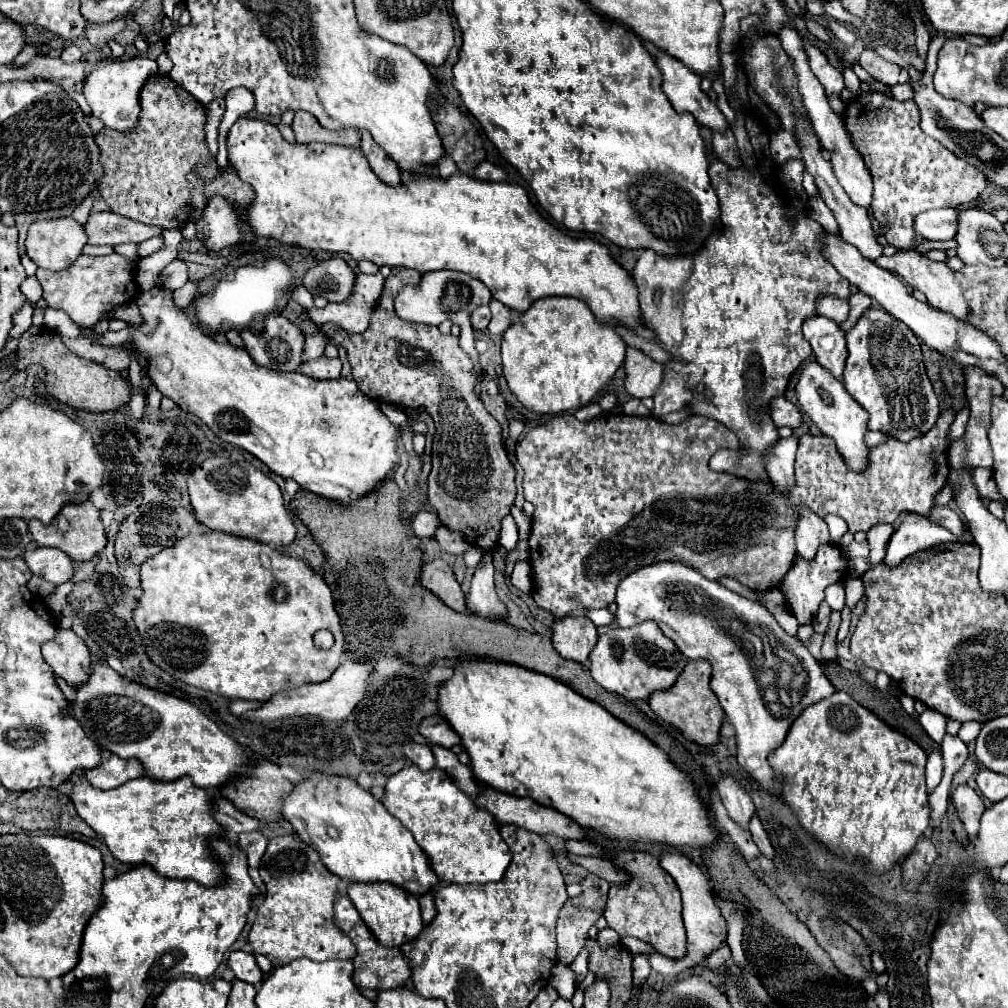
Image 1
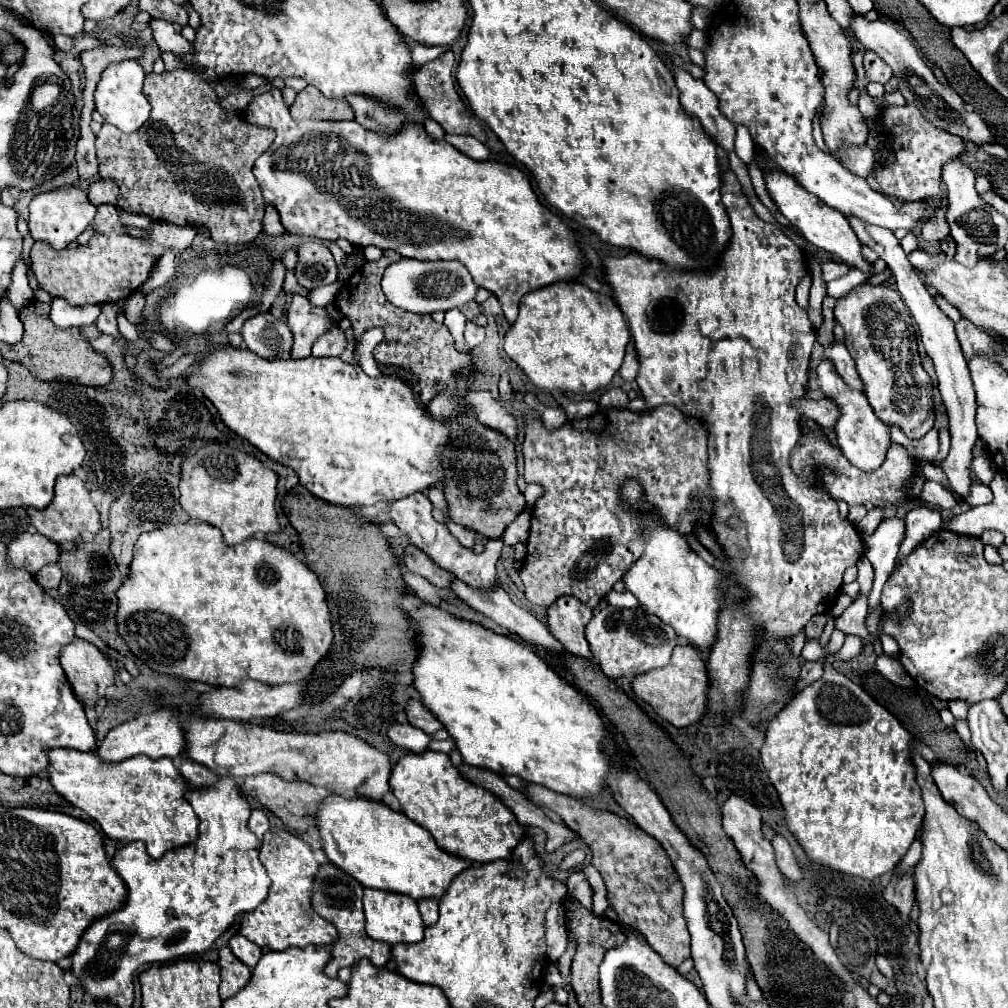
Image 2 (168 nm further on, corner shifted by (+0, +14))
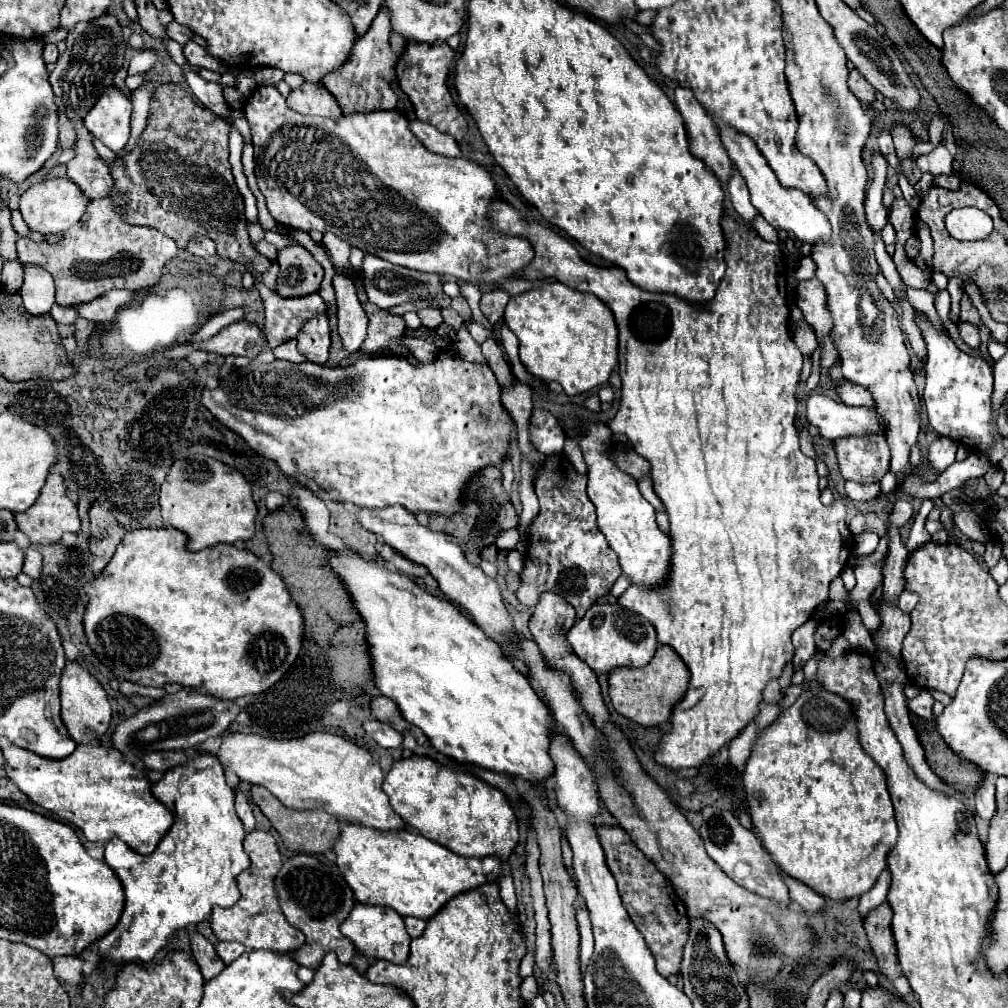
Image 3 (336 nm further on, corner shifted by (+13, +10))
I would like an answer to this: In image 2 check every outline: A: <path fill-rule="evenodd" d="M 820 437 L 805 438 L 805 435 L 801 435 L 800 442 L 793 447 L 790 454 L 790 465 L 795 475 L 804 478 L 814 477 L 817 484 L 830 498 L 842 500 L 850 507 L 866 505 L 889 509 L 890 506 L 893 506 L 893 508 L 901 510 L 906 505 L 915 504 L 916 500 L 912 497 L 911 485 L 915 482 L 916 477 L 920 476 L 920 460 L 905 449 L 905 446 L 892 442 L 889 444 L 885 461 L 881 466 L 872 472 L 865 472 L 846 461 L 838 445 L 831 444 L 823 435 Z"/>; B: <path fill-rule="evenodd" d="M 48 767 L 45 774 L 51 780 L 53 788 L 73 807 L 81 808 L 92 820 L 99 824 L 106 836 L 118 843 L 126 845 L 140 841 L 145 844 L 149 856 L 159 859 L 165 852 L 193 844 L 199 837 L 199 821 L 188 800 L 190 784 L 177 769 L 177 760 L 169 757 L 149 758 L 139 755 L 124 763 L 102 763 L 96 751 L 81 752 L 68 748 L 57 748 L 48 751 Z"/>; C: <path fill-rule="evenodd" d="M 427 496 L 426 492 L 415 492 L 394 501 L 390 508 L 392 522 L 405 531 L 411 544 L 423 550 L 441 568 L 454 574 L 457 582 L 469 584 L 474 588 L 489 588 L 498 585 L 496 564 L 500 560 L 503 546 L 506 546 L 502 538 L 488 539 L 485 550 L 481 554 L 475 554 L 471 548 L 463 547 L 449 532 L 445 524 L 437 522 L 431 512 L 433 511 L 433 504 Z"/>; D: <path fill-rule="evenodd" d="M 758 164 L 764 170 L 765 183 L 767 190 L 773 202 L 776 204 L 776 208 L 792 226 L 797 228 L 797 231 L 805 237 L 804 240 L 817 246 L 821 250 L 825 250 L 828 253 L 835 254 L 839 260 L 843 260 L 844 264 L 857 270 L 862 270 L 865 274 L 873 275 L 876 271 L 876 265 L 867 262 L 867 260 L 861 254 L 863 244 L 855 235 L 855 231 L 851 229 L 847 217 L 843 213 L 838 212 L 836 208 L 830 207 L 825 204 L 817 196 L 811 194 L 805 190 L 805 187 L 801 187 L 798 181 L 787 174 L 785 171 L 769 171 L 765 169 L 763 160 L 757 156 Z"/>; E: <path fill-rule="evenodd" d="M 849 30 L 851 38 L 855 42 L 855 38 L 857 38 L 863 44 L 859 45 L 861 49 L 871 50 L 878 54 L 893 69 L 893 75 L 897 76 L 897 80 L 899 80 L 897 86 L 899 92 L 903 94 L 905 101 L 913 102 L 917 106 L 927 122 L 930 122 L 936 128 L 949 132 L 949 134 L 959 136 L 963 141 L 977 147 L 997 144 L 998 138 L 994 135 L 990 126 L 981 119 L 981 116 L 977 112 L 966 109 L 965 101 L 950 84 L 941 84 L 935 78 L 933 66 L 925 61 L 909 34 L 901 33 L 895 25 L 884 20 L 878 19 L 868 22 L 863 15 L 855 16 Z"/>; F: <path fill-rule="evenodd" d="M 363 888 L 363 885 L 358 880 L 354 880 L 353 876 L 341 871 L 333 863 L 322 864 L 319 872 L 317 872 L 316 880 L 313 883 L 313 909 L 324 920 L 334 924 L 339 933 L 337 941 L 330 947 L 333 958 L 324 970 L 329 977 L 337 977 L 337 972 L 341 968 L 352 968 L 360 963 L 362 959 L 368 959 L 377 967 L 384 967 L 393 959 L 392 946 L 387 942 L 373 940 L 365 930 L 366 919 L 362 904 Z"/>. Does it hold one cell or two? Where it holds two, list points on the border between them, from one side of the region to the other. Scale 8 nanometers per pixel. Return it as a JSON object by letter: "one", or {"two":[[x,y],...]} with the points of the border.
{"A":"one","B":"one","C":"one","D":"one","E":"one","F":"one"}

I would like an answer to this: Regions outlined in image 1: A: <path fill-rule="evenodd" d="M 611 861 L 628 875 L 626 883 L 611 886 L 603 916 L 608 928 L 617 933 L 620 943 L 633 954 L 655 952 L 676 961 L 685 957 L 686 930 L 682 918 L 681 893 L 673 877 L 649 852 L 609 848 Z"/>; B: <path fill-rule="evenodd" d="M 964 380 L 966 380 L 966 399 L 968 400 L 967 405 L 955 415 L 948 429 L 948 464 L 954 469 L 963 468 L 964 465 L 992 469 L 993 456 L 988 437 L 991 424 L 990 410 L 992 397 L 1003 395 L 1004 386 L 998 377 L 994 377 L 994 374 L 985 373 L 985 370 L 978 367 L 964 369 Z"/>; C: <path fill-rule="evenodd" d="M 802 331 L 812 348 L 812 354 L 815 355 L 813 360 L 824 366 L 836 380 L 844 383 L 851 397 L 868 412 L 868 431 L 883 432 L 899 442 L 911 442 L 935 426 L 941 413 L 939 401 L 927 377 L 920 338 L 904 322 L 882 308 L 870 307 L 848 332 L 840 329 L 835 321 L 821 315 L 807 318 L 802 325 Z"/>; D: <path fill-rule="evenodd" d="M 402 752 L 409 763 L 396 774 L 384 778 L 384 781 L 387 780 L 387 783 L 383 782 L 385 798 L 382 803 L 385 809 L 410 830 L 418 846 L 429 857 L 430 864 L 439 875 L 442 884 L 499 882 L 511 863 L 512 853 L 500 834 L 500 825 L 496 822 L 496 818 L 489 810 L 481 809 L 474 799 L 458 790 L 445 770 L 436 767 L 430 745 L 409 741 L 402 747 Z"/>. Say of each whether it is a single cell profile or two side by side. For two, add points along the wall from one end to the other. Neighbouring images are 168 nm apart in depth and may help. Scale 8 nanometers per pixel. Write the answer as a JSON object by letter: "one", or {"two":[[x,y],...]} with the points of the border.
{"A":{"two":[[620,939],[627,936],[637,937],[648,943],[657,952]]},"B":{"two":[[968,405],[969,412],[964,433],[949,445]]},"C":{"two":[[846,332],[844,334],[847,350],[843,371],[844,382]]},"D":{"two":[[409,763],[417,765],[423,771],[433,766],[435,767]]}}

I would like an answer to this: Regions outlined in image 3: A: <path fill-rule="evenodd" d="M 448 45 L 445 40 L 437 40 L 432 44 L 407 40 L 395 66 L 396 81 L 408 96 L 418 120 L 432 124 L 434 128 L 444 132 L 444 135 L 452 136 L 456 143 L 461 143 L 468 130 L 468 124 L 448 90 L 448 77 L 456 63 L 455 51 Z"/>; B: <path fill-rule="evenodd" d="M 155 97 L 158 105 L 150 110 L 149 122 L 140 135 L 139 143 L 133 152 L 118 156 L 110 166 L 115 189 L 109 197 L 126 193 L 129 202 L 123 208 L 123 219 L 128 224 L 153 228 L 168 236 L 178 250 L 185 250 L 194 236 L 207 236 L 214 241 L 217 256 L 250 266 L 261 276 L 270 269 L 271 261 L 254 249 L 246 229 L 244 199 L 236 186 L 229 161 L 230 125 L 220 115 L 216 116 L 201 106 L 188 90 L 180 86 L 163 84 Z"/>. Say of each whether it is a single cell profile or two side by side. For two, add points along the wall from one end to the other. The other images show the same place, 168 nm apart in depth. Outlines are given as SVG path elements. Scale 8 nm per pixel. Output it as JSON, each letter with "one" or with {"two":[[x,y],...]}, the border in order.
{"A":"one","B":"one"}

